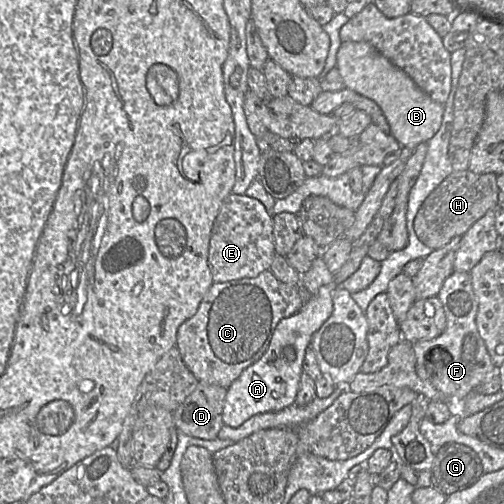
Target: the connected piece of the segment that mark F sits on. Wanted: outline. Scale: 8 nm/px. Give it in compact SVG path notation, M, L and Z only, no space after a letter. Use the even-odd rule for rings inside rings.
M452 272L444 281L437 297L445 311L446 328L434 339L413 343L416 372L421 379L439 390L446 400L460 403L498 367L492 363L486 344L477 329L477 301L470 273Z

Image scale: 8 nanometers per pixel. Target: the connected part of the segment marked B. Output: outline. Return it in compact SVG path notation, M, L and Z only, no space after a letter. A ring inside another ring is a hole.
M343 42L337 52L336 68L343 78L345 87L373 101L382 109L391 129L391 135L402 145L414 149L422 142L428 142L439 130L445 106L434 101L423 92L400 68L393 65L379 51L367 42Z

